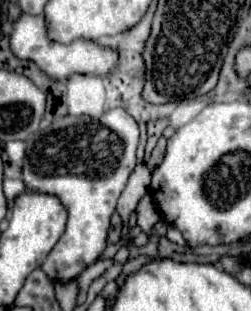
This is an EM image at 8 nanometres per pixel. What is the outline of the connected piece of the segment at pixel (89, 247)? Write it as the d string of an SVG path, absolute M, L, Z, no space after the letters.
M123 108L105 112L103 124L91 116L65 116L53 122L51 128L39 130L37 136L29 138L23 162L23 180L27 188L53 192L69 212L67 236L61 236L41 266L53 282L79 278L85 268L103 256L111 214L115 212L119 194L137 164L137 144L139 126Z

